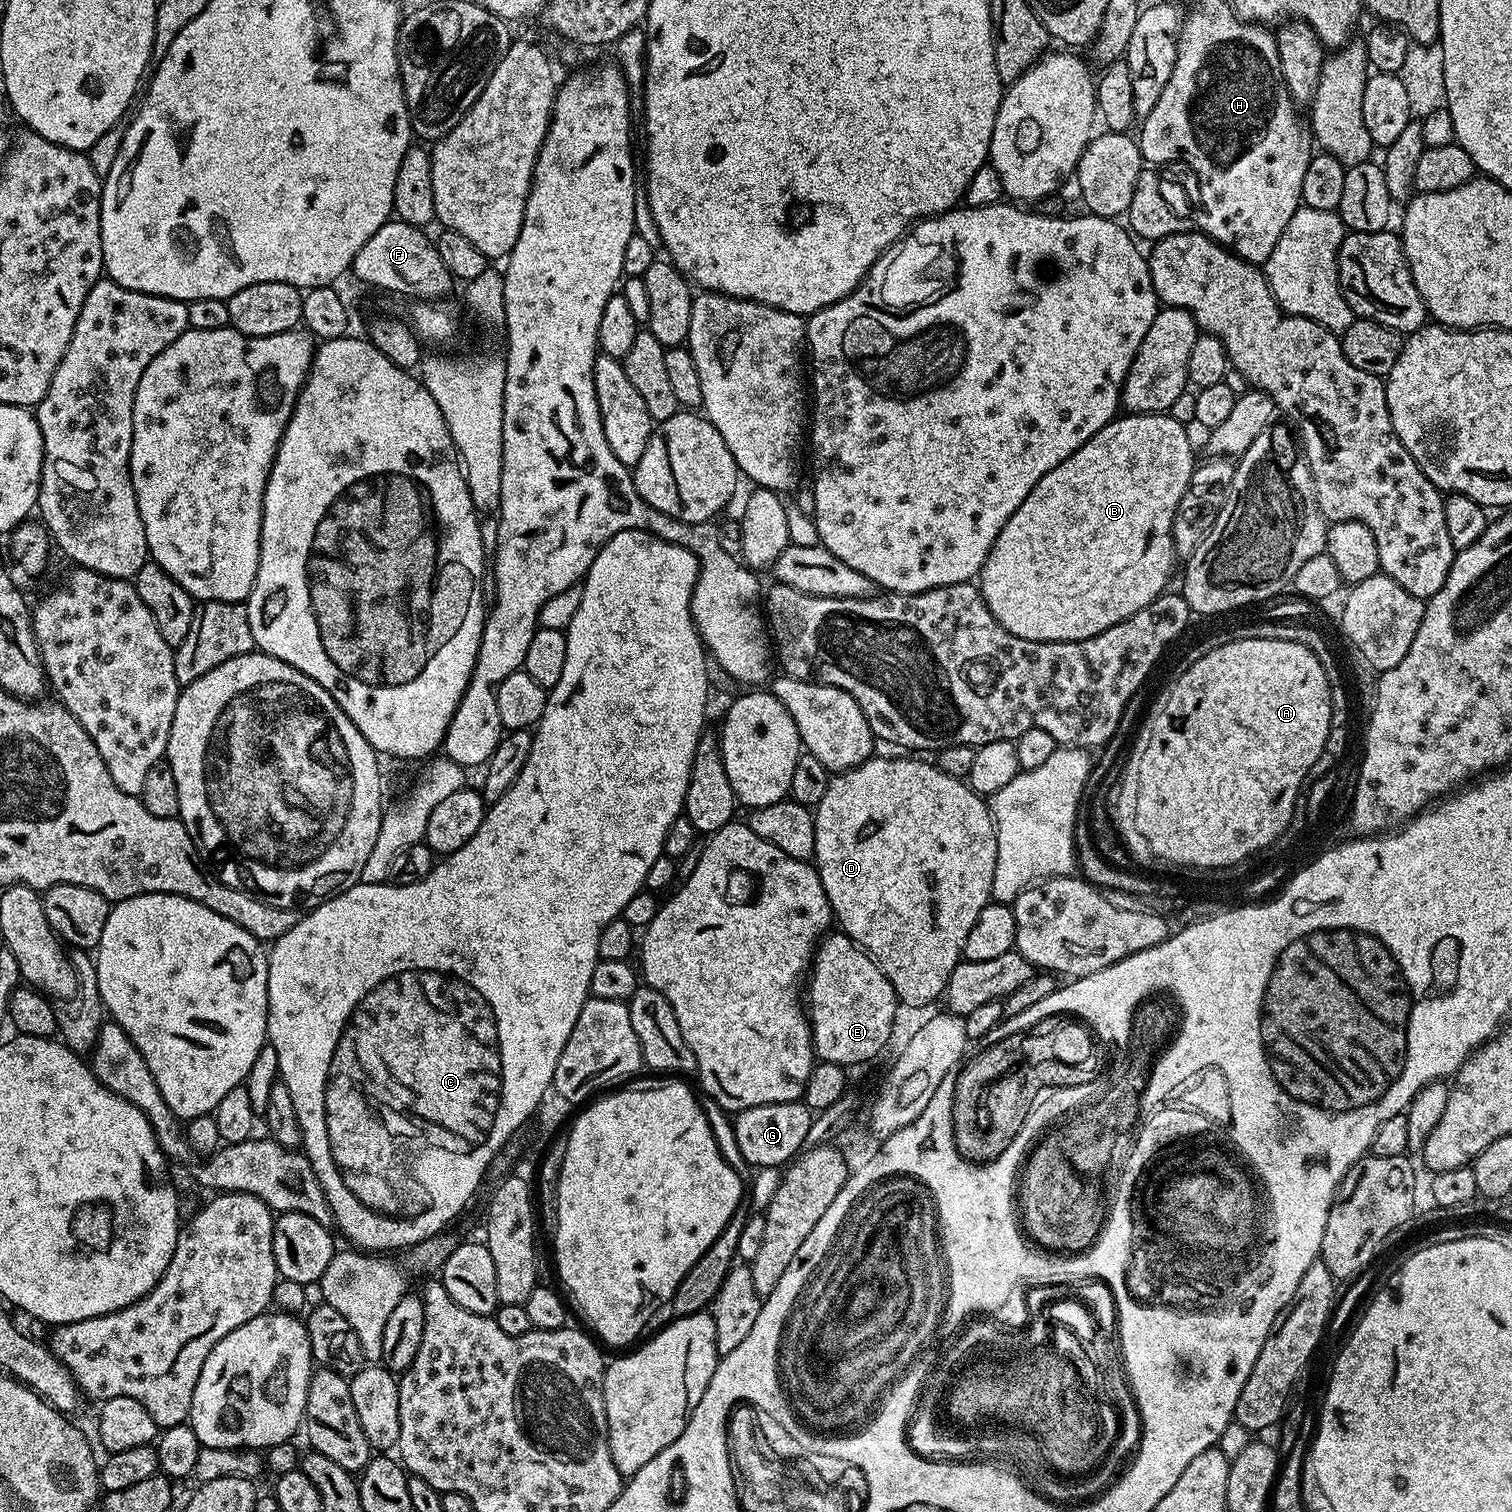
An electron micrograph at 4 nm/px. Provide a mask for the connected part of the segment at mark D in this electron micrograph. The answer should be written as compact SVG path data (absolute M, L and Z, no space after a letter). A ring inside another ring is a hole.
M876 754L856 768L835 773L829 779L826 794L822 794L822 802L818 802L814 809L816 817L814 867L826 890L826 898L830 902L838 928L840 924L839 931L850 937L858 947L863 948L872 957L872 961L882 970L882 974L886 974L890 986L894 986L896 999L901 1005L909 1004L912 1008L920 1008L923 1004L932 1004L943 997L950 974L956 969L956 965L961 963L966 934L970 934L970 926L974 926L978 914L982 914L982 910L992 900L994 862L998 858L998 842L996 825L992 822L992 813L983 795L970 788L961 777L946 774L935 763L927 764L924 761L927 759L907 760L904 756L907 755L900 754L897 760L887 760L886 757Z

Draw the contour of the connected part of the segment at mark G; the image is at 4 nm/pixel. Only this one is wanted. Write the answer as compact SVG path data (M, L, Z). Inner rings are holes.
M795 1100L742 1110L735 1113L732 1126L742 1158L748 1166L753 1169L780 1168L787 1165L805 1147L804 1139L806 1134L810 1134L813 1119L813 1109L800 1100Z

